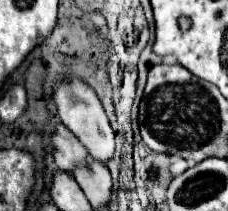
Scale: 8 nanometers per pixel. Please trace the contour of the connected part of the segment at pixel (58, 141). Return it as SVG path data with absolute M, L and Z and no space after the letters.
M58 124L54 128L52 148L54 148L52 152L54 162L60 170L72 172L76 164L84 164L88 160L88 150L84 148L84 144L80 144L80 140L64 124Z

